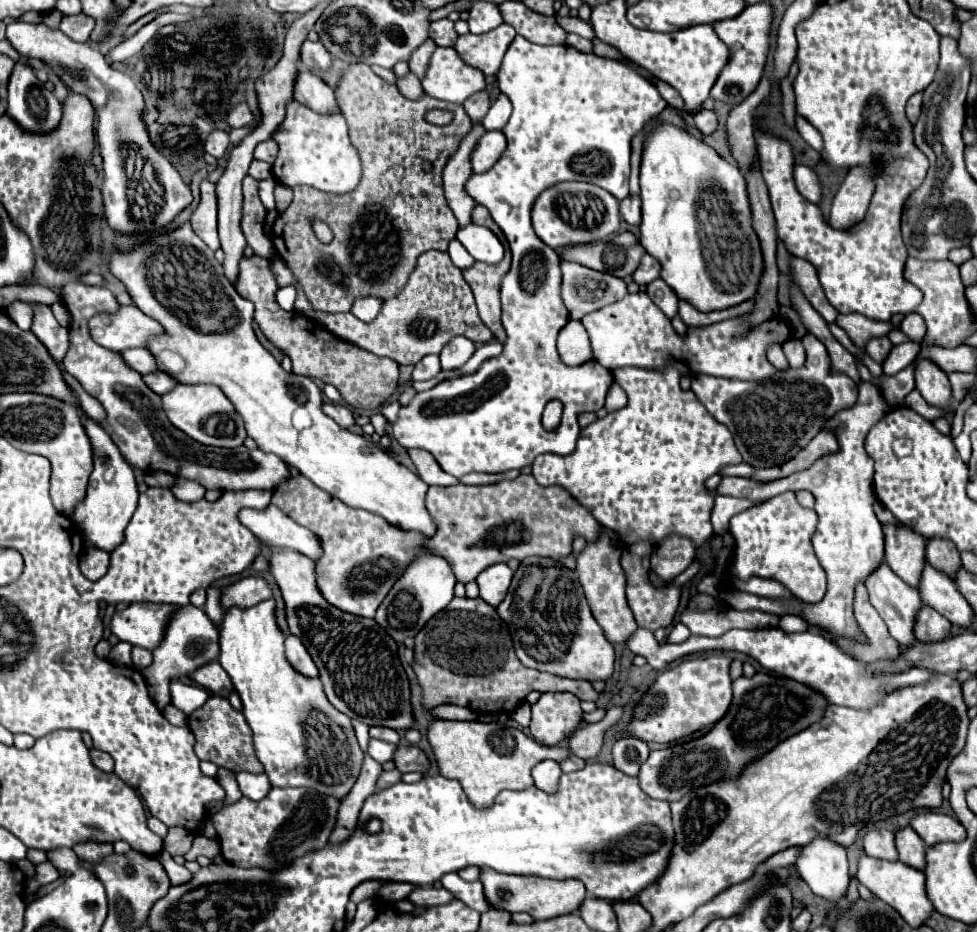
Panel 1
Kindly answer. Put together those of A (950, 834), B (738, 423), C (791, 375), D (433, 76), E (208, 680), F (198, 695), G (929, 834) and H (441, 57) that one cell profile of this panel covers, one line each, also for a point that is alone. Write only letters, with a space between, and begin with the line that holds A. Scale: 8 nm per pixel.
A G
B C
D H
E
F

